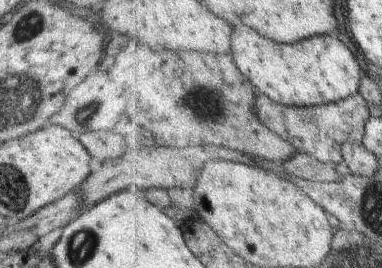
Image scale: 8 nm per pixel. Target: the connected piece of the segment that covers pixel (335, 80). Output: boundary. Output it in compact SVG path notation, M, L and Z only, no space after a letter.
M250 26L234 30L234 58L238 68L256 88L276 102L288 106L320 106L340 102L358 94L362 68L354 52L334 36L314 36L298 44L278 44Z

